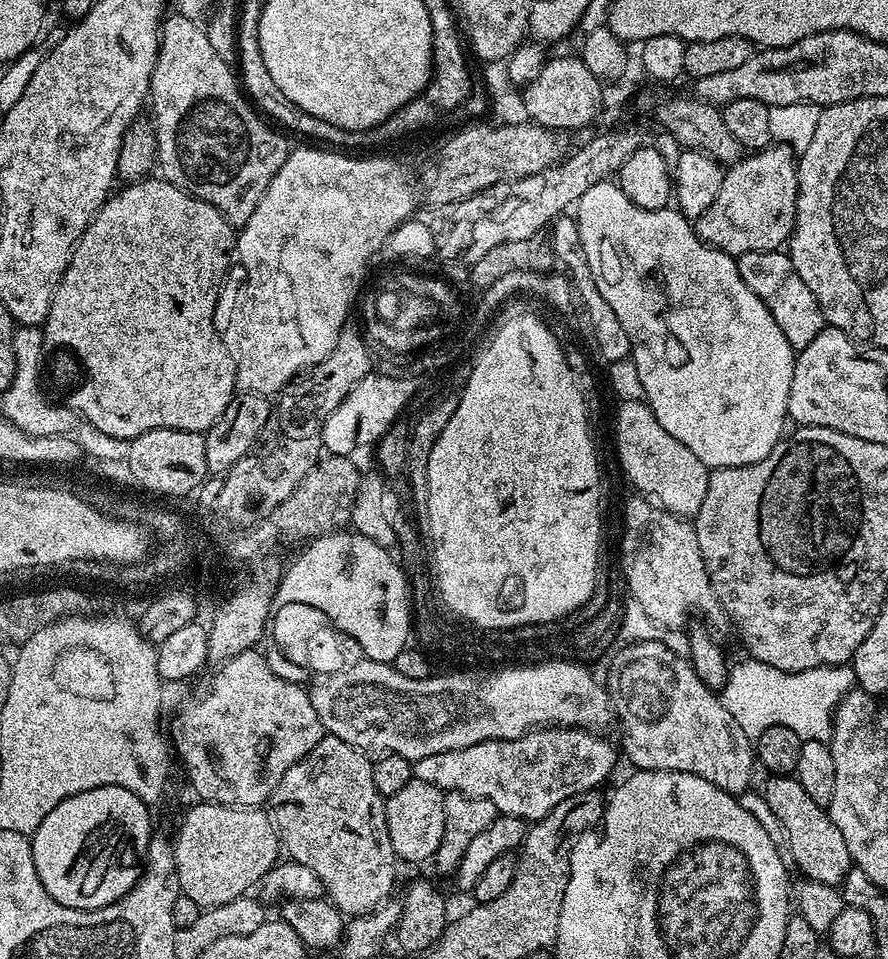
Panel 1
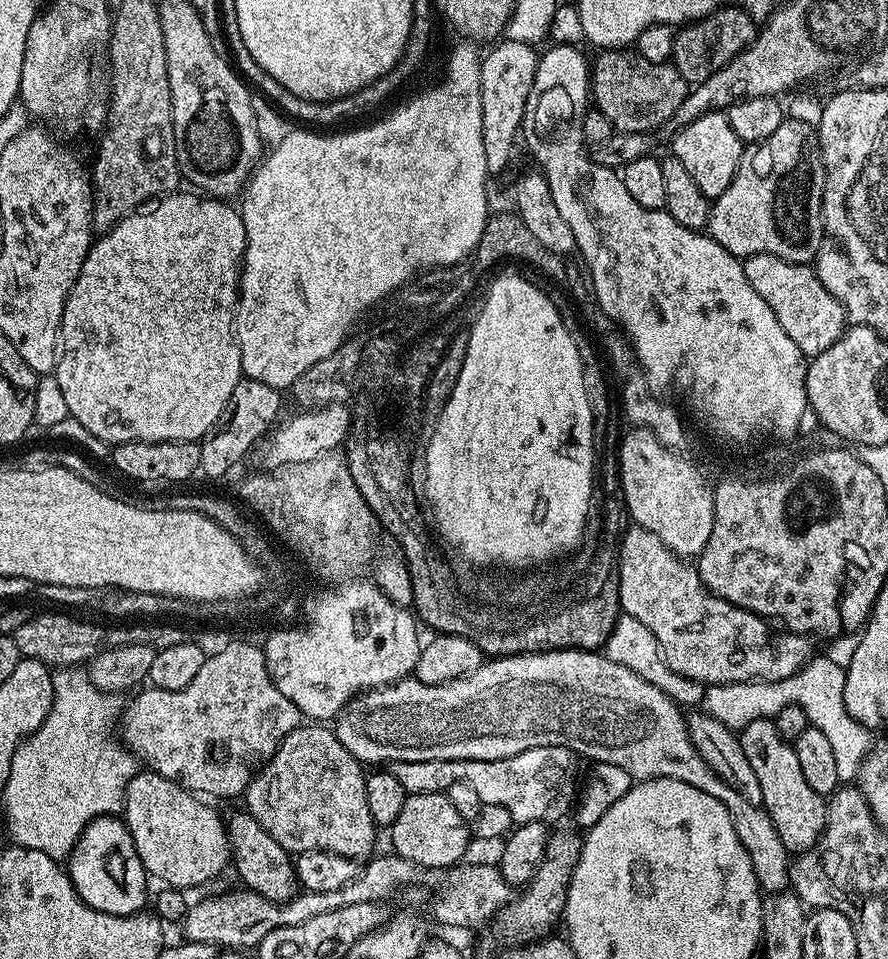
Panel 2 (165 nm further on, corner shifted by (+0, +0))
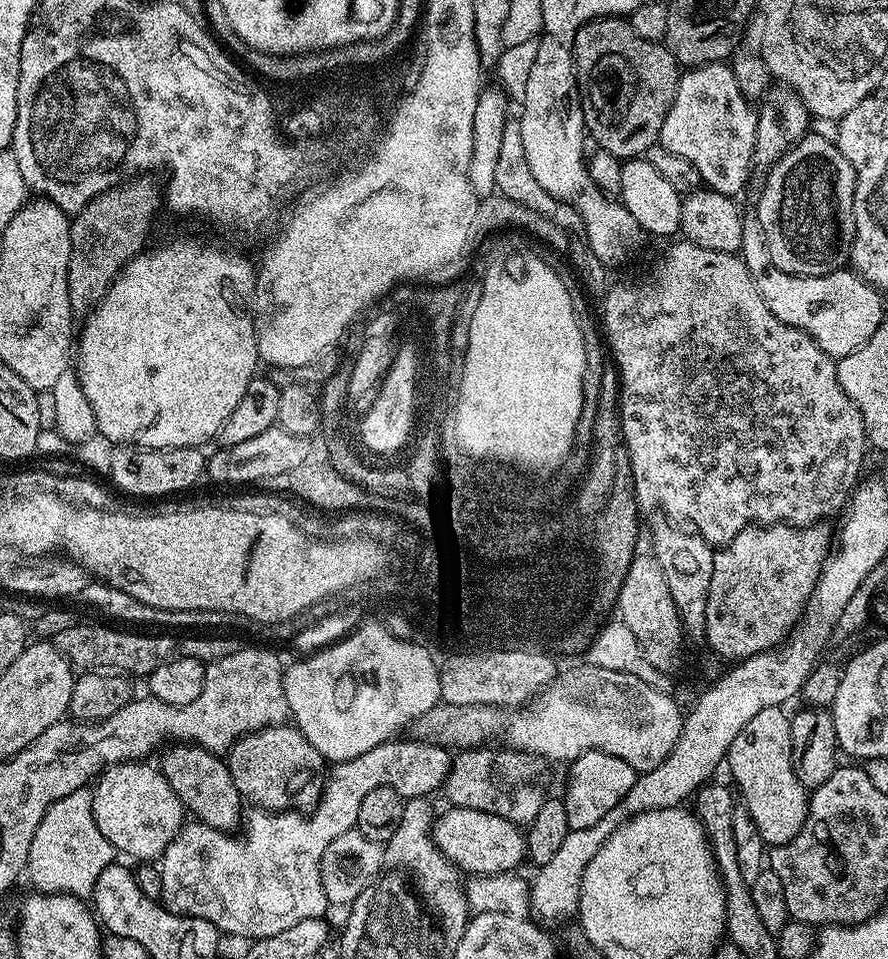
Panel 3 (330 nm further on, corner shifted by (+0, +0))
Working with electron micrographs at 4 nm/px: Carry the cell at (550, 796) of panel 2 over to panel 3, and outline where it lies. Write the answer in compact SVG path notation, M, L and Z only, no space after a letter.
M420 738L404 739L388 740L374 746L374 750L366 750L366 754L358 754L358 758L333 763L327 769L324 790L316 807L311 809L309 820L304 817L307 815L296 810L252 810L249 816L247 813L243 817L239 835L219 832L199 822L185 823L158 860L162 878L160 900L164 907L175 916L193 916L214 922L221 933L245 936L248 942L282 934L282 930L290 930L290 926L298 926L300 922L321 919L324 911L330 908L320 881L322 854L326 854L326 846L330 846L338 834L346 834L356 828L356 811L358 806L362 806L362 798L366 798L370 790L378 790L378 786L390 786L405 798L428 798L435 788L437 791L443 785L452 769L453 753L447 747Z

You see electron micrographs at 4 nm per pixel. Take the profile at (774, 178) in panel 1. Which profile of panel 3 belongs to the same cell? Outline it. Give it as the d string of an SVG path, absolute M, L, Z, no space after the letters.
M809 134L800 139L791 150L784 152L782 158L778 158L767 172L764 189L756 200L754 219L762 226L774 266L795 276L825 276L841 271L849 263L856 233L854 166L846 162L840 149L829 137L827 140L824 136Z

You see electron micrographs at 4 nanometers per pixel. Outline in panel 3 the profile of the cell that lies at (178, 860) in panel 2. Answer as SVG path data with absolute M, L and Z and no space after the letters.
M148 762L109 764L95 781L92 813L98 830L121 853L133 856L136 862L152 862L163 856L166 846L186 823L183 802L160 773Z

